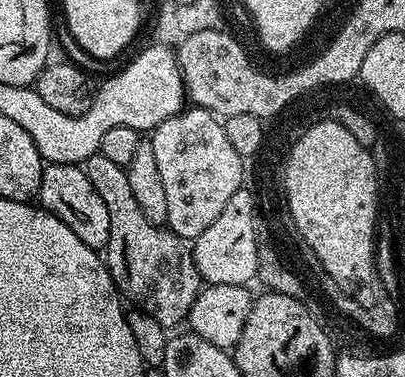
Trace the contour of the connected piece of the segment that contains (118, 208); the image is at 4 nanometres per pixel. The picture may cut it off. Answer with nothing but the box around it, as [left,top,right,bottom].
[83,152,203,326]

